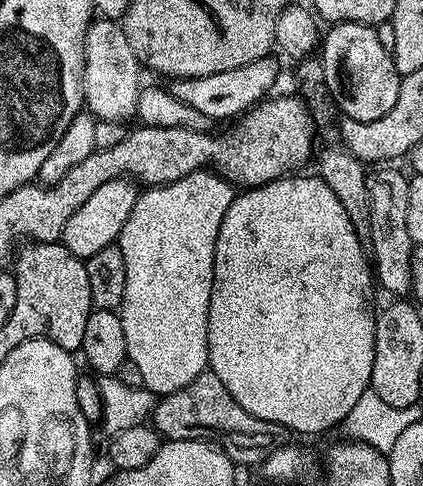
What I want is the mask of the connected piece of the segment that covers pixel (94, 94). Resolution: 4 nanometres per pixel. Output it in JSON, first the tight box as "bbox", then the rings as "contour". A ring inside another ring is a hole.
{"bbox":[84,18,142,121],"contour":[[[103,18],[93,19],[88,26],[88,33],[84,39],[84,104],[87,111],[97,120],[127,121],[127,116],[135,117],[136,103],[140,97],[142,81],[140,81],[142,65],[136,59],[134,50],[130,50],[130,42],[126,42],[123,27],[117,21]]]}

